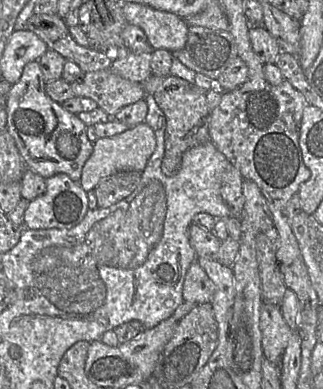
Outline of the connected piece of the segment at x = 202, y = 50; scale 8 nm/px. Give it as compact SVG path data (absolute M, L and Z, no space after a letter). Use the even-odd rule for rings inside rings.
M189 25L186 45L172 52L186 67L216 80L228 63L238 57L237 47L229 31Z

